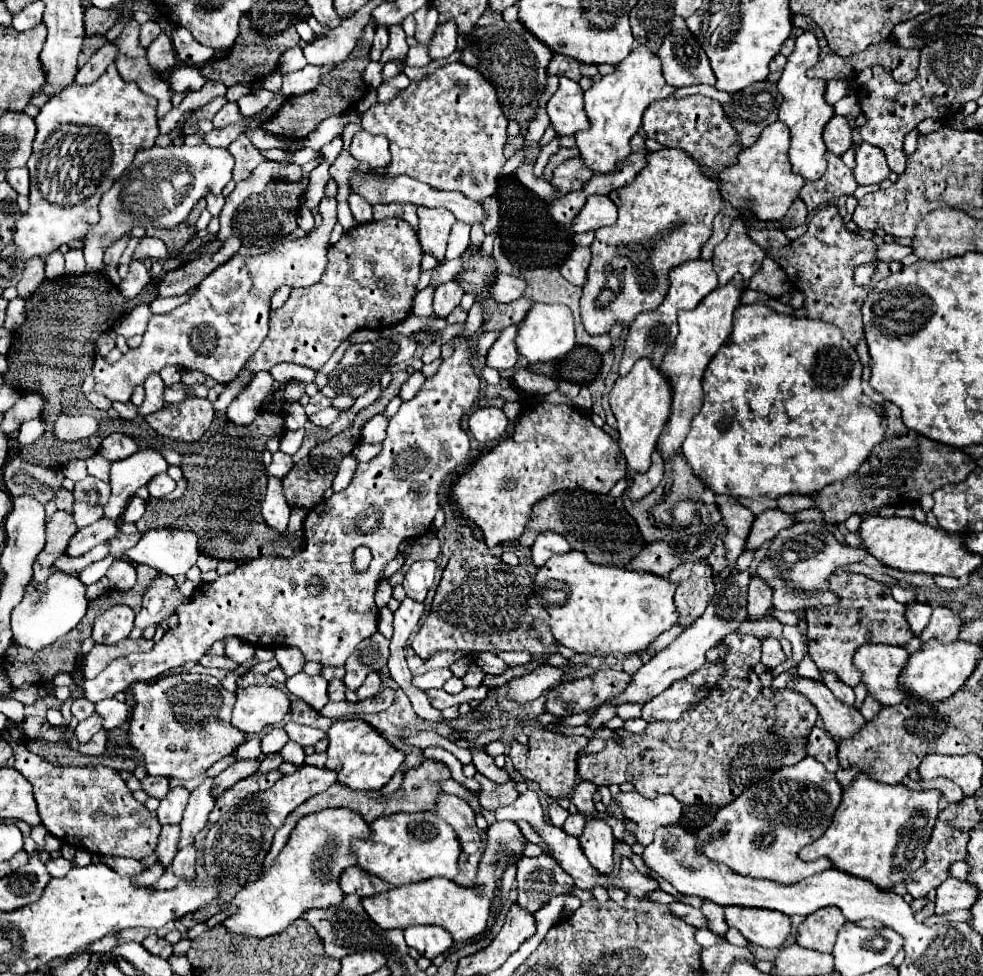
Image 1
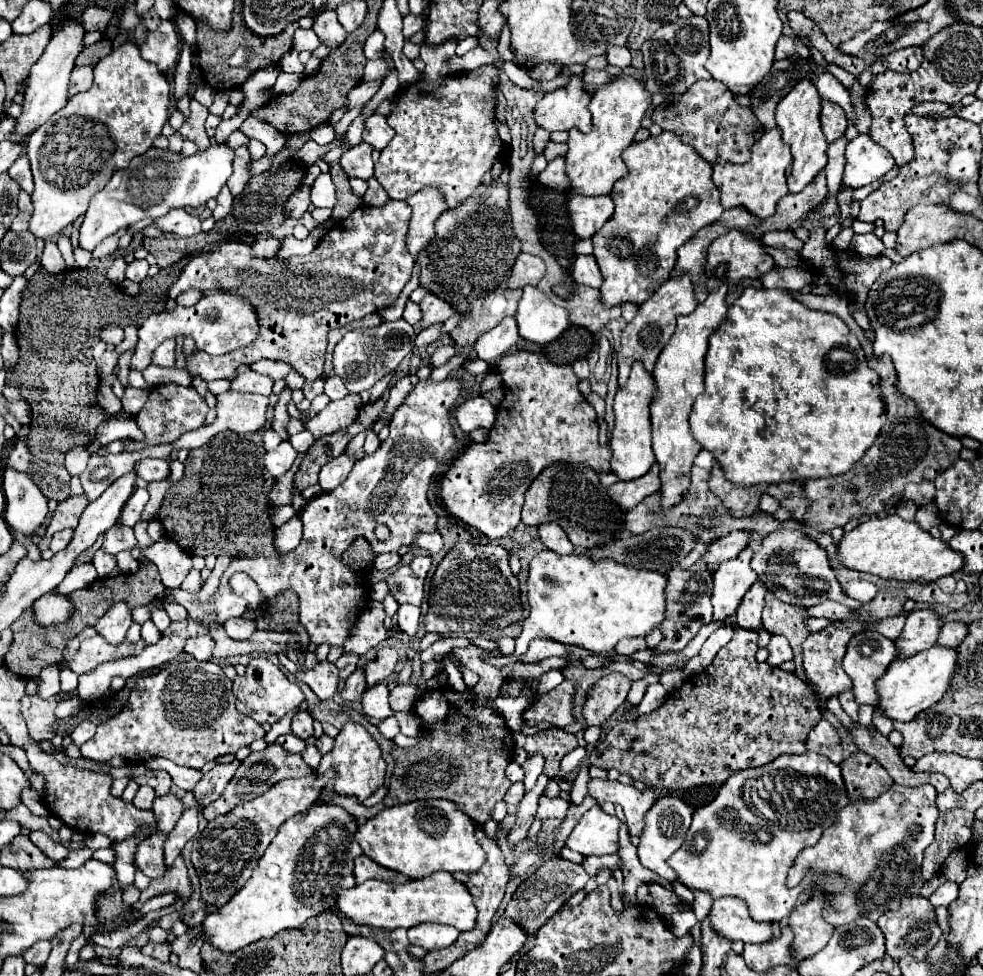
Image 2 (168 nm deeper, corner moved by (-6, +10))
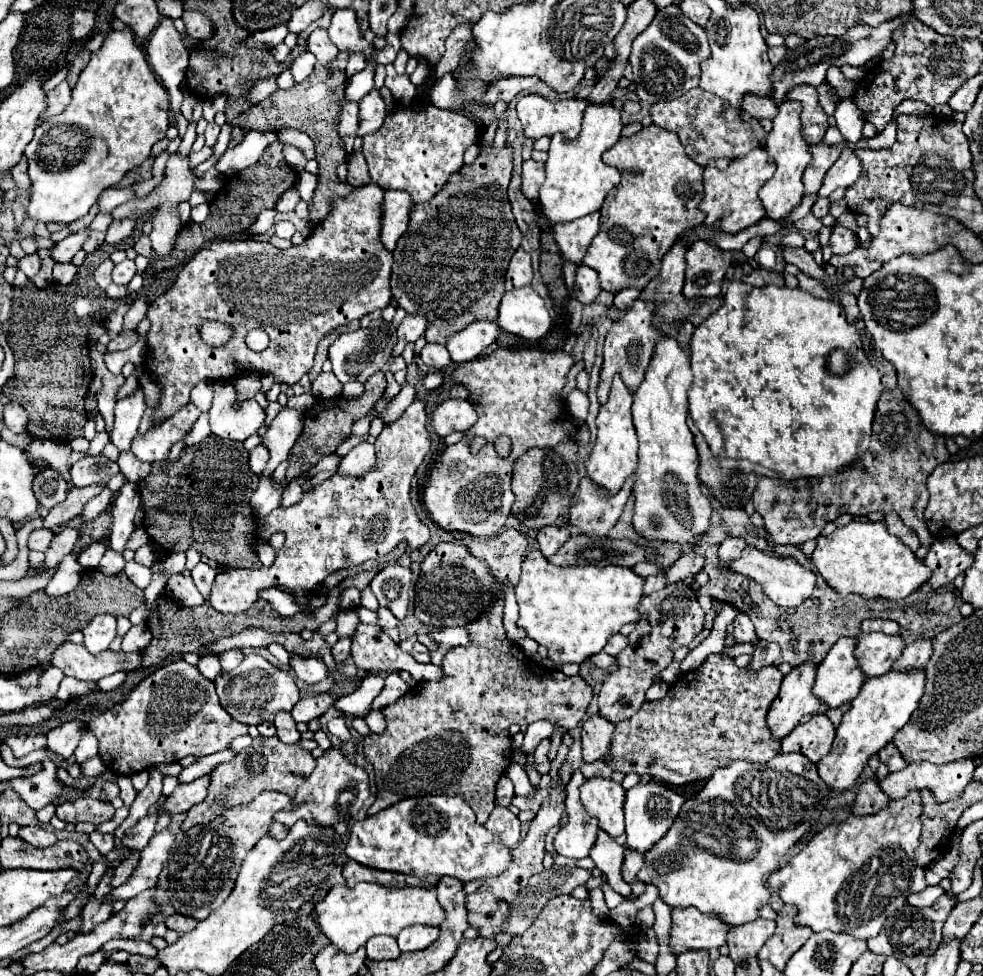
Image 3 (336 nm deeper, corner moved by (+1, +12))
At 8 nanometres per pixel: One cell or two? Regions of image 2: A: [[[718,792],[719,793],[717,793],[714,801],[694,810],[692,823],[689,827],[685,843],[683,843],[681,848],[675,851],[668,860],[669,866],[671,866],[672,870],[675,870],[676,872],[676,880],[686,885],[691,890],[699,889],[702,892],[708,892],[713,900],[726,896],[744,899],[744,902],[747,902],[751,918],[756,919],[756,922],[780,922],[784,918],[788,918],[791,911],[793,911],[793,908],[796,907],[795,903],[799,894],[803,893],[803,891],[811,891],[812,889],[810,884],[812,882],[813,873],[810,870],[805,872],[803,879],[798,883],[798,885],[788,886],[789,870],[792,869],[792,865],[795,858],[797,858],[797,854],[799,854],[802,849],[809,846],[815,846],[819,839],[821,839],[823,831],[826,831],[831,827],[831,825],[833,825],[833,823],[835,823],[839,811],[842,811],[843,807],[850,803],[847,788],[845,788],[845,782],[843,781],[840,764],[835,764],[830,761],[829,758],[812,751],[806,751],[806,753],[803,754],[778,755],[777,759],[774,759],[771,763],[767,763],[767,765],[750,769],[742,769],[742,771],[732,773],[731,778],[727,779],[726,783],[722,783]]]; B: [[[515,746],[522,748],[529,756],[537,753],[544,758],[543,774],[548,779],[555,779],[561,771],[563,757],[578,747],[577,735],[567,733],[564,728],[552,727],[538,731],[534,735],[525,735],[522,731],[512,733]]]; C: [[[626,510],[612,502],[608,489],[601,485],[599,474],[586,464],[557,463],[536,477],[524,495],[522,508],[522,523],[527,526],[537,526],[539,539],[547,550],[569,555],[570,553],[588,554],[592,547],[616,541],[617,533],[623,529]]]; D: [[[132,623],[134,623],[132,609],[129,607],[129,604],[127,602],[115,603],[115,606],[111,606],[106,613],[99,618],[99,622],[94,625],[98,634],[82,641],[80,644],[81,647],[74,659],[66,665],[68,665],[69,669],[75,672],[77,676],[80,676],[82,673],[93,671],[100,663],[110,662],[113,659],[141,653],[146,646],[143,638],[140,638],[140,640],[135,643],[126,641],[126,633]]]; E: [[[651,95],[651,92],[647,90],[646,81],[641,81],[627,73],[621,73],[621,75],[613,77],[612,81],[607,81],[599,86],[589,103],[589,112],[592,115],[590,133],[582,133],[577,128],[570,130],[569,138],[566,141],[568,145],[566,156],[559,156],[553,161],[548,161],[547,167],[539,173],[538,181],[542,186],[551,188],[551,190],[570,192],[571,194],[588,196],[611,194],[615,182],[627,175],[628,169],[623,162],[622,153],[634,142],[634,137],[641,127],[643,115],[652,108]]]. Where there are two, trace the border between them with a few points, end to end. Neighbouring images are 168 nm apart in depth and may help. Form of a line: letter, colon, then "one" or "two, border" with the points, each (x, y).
A: one
B: one
C: two, border (537, 526), (545, 522), (556, 522), (572, 543), (574, 551)
D: two, border (98, 634), (111, 643), (125, 640)
E: two, border (566, 156), (565, 171), (571, 192)

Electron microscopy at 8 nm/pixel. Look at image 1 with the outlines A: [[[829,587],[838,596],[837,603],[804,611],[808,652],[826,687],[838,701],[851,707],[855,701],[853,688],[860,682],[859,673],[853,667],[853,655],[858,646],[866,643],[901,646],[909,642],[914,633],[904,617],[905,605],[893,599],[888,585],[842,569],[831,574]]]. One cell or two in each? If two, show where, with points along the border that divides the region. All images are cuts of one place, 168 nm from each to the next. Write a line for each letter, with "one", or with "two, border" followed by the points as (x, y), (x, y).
A: two, border (821, 673), (831, 672), (838, 680), (852, 688)

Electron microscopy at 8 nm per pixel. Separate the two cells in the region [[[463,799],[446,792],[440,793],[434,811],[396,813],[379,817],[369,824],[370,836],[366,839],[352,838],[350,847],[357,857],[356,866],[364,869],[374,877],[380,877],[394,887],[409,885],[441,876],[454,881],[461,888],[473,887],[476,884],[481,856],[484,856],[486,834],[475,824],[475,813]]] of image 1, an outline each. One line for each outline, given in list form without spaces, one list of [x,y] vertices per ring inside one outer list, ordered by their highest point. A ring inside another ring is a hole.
[[[446,792],[440,793],[434,812],[450,828],[458,833],[457,838],[462,847],[460,872],[454,883],[461,888],[473,887],[476,884],[481,856],[484,856],[486,834],[475,824],[475,813],[463,799]]]
[[[432,811],[396,813],[379,817],[369,824],[370,836],[366,839],[352,838],[350,847],[353,854],[357,857],[356,866],[364,869],[374,877],[380,877],[394,887],[409,885],[431,879],[431,877],[441,876],[449,881],[454,881],[460,872],[460,856],[462,847],[457,838],[458,833],[450,828],[446,821]]]

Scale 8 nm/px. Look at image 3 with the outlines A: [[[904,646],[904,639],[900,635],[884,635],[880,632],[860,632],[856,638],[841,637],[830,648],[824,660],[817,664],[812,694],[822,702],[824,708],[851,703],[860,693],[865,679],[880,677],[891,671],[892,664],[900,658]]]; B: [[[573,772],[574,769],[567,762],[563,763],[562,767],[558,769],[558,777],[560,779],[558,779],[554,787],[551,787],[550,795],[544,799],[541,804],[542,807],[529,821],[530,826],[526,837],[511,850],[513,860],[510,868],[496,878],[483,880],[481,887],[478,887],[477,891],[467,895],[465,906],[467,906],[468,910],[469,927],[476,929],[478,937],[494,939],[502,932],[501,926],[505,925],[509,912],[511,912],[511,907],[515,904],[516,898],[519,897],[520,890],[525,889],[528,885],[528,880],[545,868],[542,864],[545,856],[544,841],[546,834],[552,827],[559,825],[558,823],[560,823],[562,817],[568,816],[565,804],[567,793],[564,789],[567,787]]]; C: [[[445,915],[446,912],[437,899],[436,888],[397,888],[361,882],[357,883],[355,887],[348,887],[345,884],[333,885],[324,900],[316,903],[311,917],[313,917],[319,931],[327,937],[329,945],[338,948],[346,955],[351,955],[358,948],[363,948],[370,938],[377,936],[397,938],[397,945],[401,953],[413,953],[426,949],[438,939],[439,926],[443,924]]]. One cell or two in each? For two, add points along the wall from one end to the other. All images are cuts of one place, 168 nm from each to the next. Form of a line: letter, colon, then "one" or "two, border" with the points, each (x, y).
A: two, border (855, 638), (854, 655), (858, 661), (859, 670), (866, 678)
B: one
C: two, border (438, 926), (412, 924), (406, 926), (397, 937)

